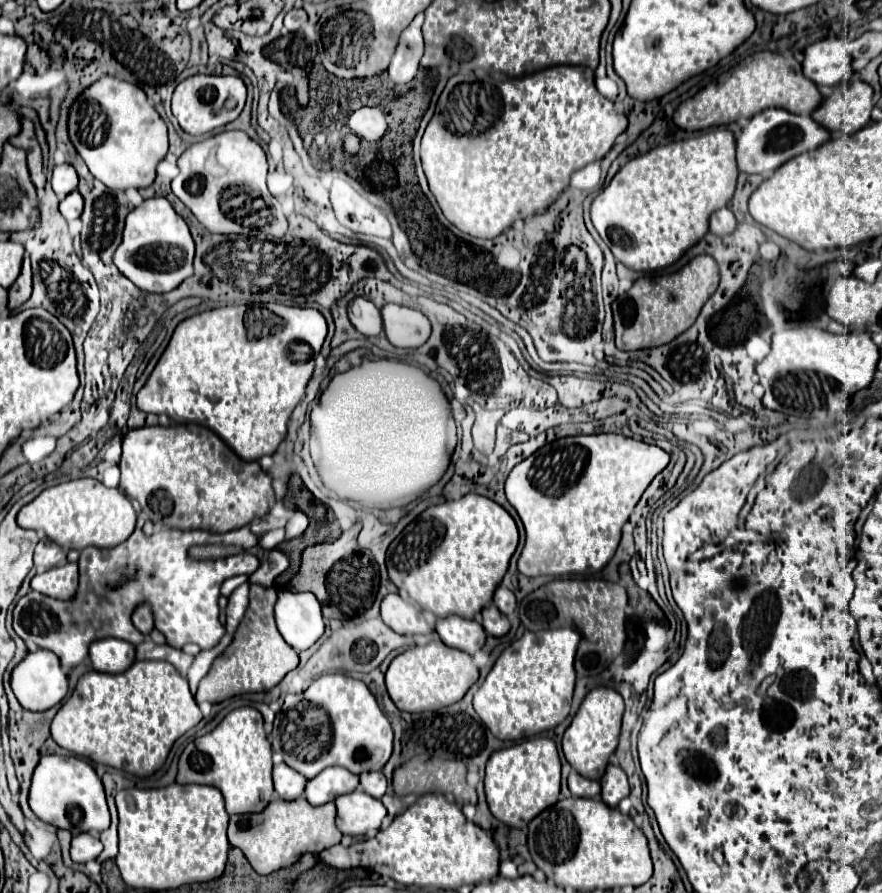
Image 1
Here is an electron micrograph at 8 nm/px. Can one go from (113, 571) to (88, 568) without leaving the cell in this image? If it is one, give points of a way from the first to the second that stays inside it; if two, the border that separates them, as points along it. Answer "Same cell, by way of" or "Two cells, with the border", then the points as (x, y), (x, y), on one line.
Same cell, by way of (101, 576)

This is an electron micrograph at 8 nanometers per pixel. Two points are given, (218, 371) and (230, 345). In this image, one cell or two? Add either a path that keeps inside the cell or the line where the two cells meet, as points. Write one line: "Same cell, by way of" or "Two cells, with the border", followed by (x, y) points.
Same cell, by way of (209, 354)

